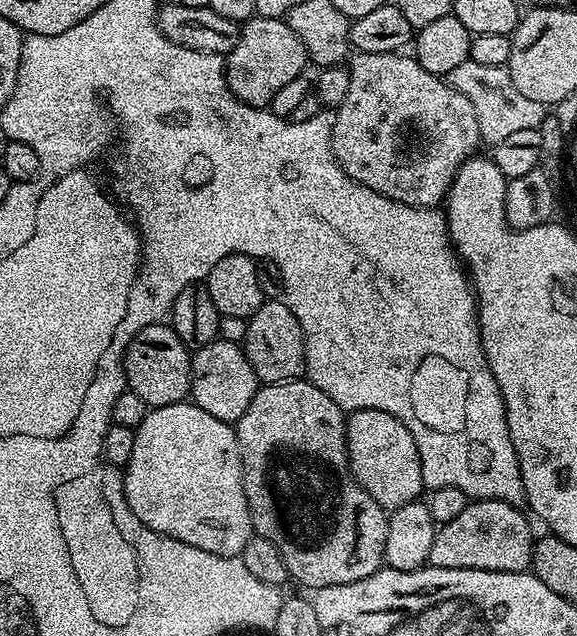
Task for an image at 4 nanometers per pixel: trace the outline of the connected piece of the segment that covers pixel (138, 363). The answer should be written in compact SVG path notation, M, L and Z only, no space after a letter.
M167 322L146 325L124 351L124 378L127 390L138 393L149 409L183 403L192 390L192 355L190 348Z

